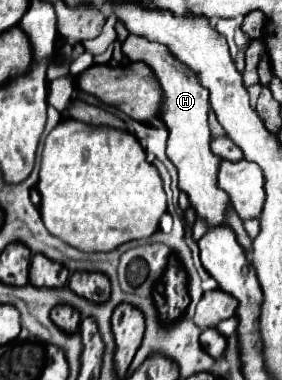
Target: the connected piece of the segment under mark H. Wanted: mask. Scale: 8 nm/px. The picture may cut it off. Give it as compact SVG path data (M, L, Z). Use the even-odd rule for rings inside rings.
M130 34L122 42L122 54L130 62L144 62L152 68L154 76L158 78L164 98L162 98L162 122L168 128L168 146L166 154L170 162L178 170L178 188L186 192L190 206L196 212L198 220L204 220L208 228L224 226L226 224L226 212L230 208L230 198L224 190L218 188L218 164L220 158L212 154L210 150L210 130L208 130L208 92L178 64L178 58L170 56L170 50L164 44L150 42L144 36Z

